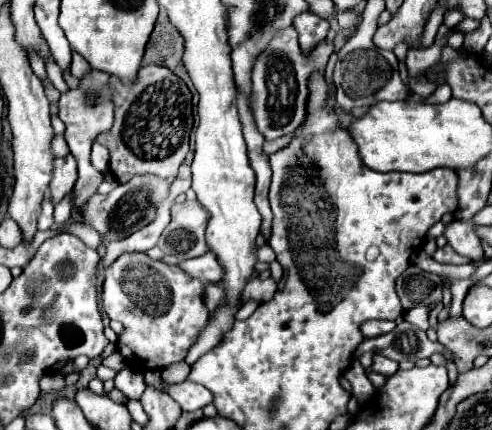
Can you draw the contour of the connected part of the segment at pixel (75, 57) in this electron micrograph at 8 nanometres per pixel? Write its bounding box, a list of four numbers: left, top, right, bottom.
[71,51,91,79]

